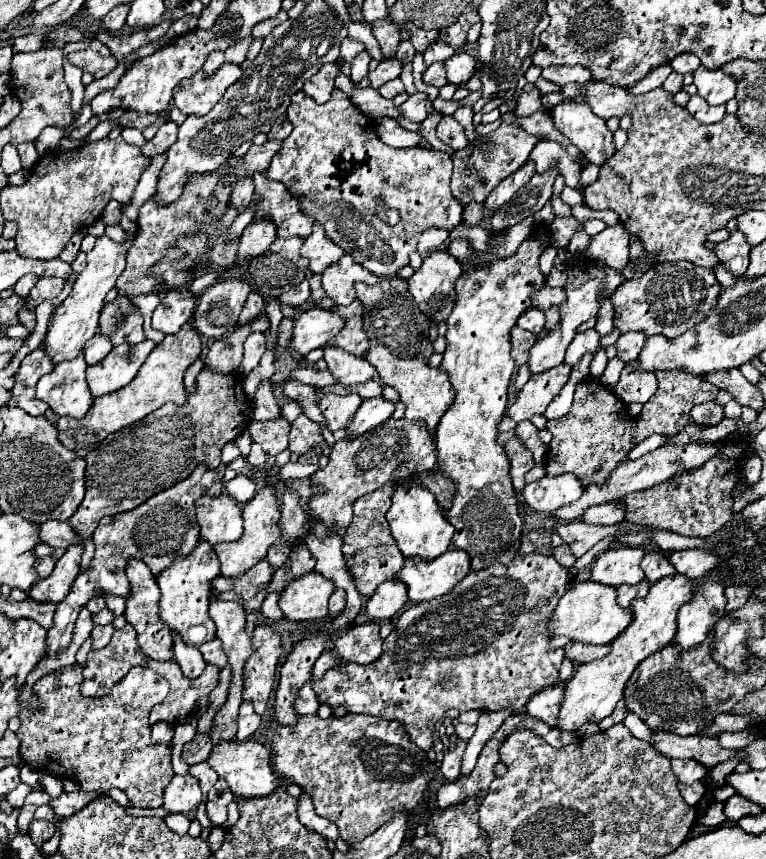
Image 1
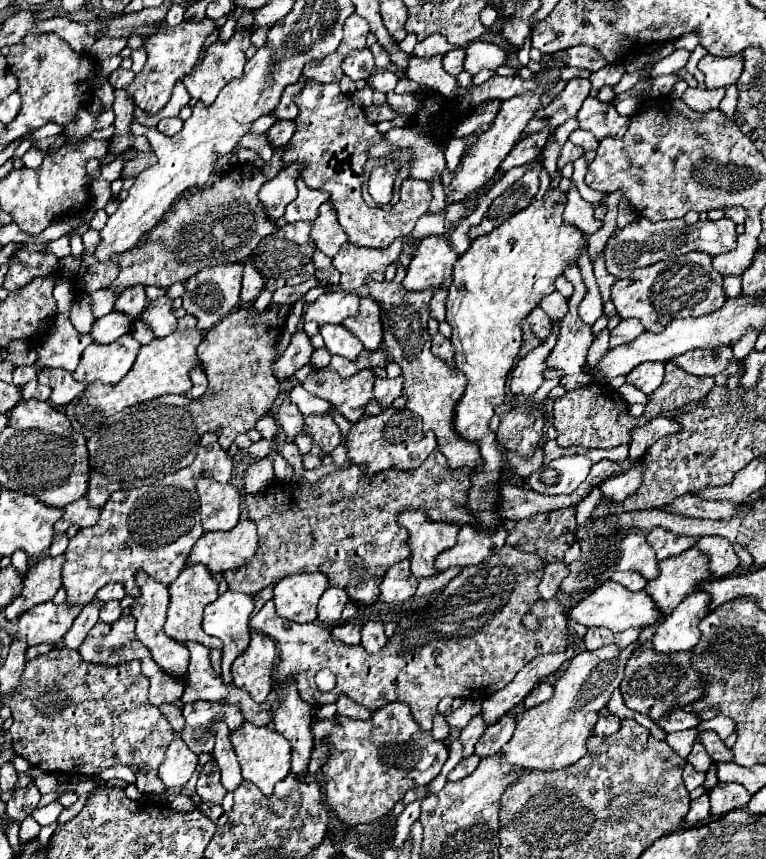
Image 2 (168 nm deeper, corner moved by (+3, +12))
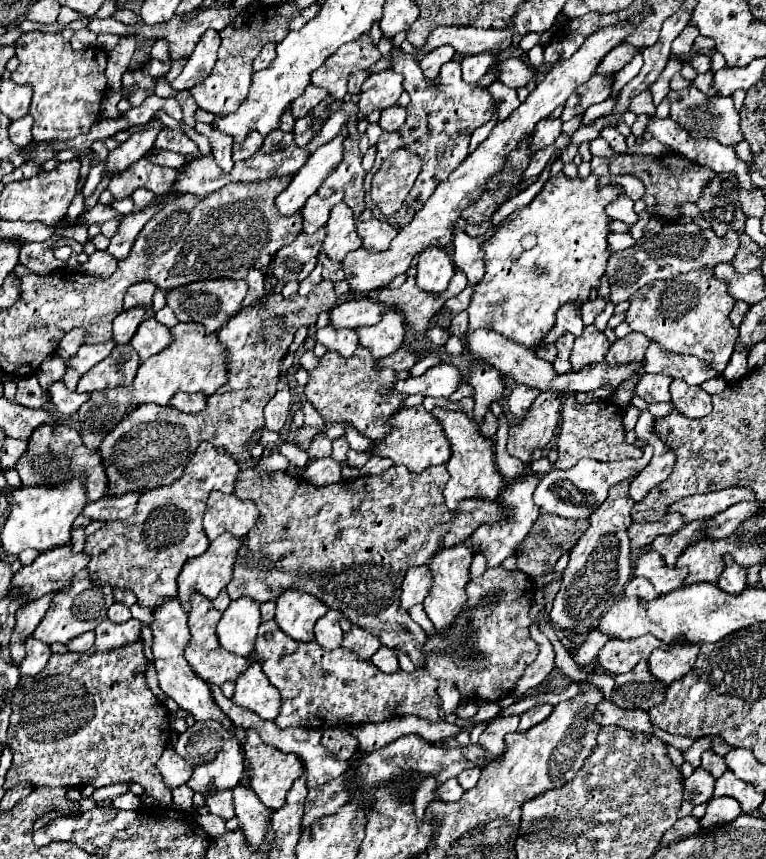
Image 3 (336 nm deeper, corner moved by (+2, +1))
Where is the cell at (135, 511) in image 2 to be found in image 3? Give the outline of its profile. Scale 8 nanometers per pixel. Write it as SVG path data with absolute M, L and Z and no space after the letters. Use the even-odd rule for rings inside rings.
M202 442L180 480L142 494L138 508L130 518L106 522L100 530L88 536L82 552L90 556L86 566L90 580L134 592L138 606L144 608L160 606L168 596L174 598L178 594L176 578L182 564L204 554L210 544L202 528L202 516L210 492L220 490L232 494L238 472L240 466L230 454Z

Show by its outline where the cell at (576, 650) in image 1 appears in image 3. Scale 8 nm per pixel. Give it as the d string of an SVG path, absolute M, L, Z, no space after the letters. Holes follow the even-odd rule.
M646 634L636 640L608 640L600 652L598 652L598 662L600 666L610 672L610 674L624 674L634 668L640 660L648 660L654 648L666 648L658 638Z

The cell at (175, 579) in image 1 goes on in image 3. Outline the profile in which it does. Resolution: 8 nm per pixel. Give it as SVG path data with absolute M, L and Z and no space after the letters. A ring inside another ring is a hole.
M194 592L192 596L192 608L188 612L188 628L190 628L190 644L186 644L186 660L190 662L190 666L194 668L194 672L204 680L204 682L214 682L214 684L224 684L226 680L236 680L250 664L250 658L240 658L240 656L234 656L234 654L228 654L220 644L218 644L218 638L216 638L216 624L220 620L222 612L214 610L212 602L206 600L206 596Z

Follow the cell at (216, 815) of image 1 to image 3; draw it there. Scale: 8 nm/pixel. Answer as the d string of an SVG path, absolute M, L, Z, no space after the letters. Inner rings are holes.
M208 788L208 792L204 792L204 800L206 800L206 808L210 810L210 814L216 814L224 820L234 816L234 808L232 808L232 790L222 790L218 792L216 788Z

